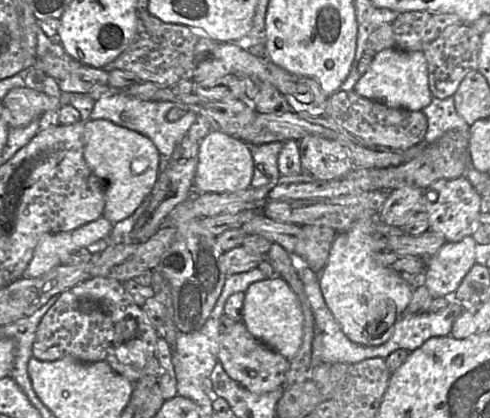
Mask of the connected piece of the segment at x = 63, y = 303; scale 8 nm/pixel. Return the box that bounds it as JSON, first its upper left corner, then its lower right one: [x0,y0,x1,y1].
[32,276,159,383]

